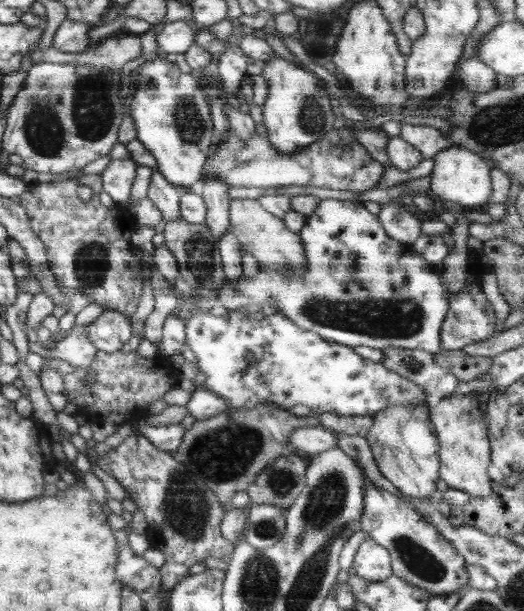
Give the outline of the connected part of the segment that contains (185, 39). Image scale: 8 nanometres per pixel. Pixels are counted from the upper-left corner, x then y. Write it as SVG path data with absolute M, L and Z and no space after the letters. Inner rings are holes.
M184 20L166 23L155 35L159 52L164 51L166 54L183 55L194 43L192 29Z

